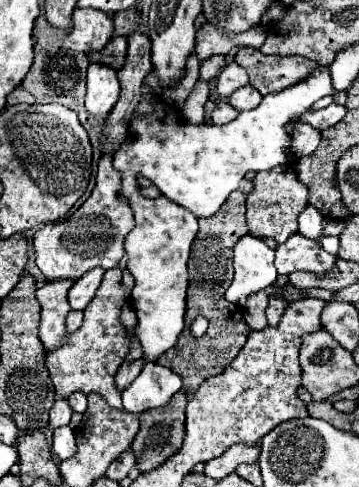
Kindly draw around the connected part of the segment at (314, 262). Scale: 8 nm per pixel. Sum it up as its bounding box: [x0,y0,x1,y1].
[276,233,336,275]

